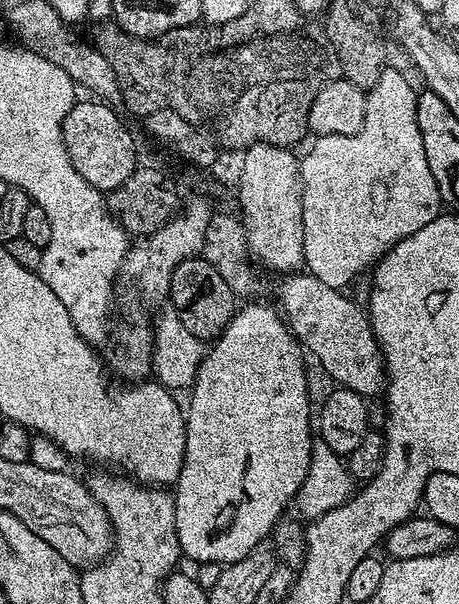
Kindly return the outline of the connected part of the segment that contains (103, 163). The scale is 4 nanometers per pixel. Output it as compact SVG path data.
M100 99L85 100L89 101L78 100L71 111L67 111L67 119L63 119L63 143L75 171L83 175L91 187L108 191L119 187L119 183L126 181L138 168L137 145L112 104Z

